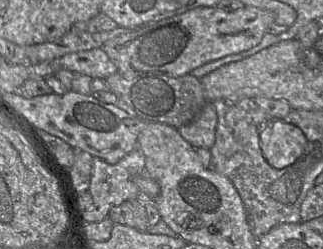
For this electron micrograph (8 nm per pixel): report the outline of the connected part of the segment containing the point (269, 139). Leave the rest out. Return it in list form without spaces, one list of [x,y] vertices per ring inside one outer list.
[[[282,119],[270,120],[260,132],[260,147],[266,161],[276,169],[295,163],[303,154],[307,139],[303,131]]]

